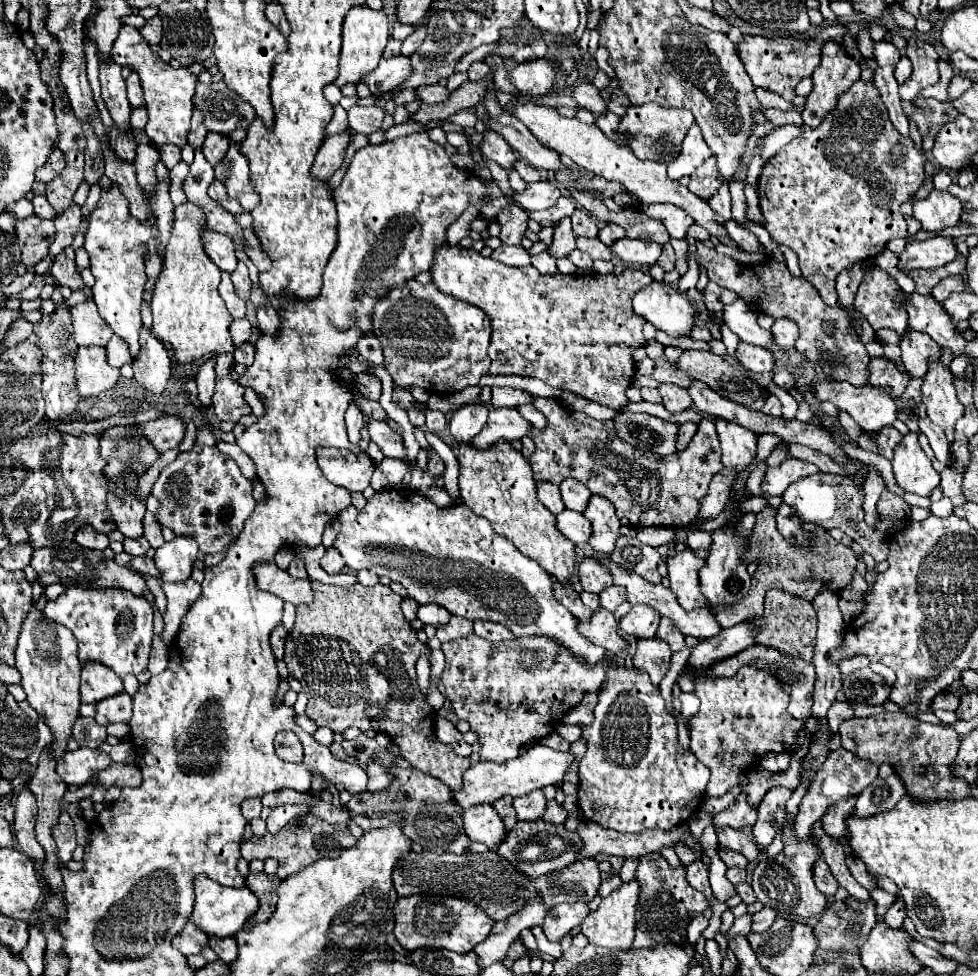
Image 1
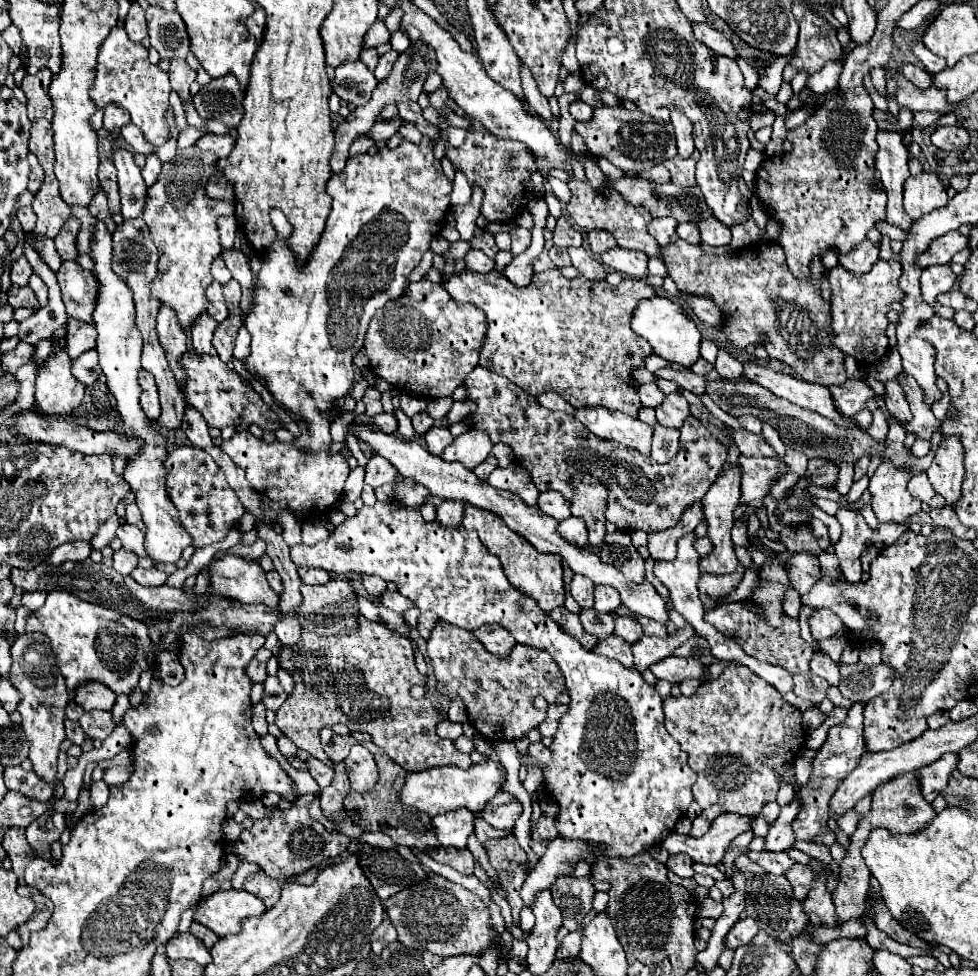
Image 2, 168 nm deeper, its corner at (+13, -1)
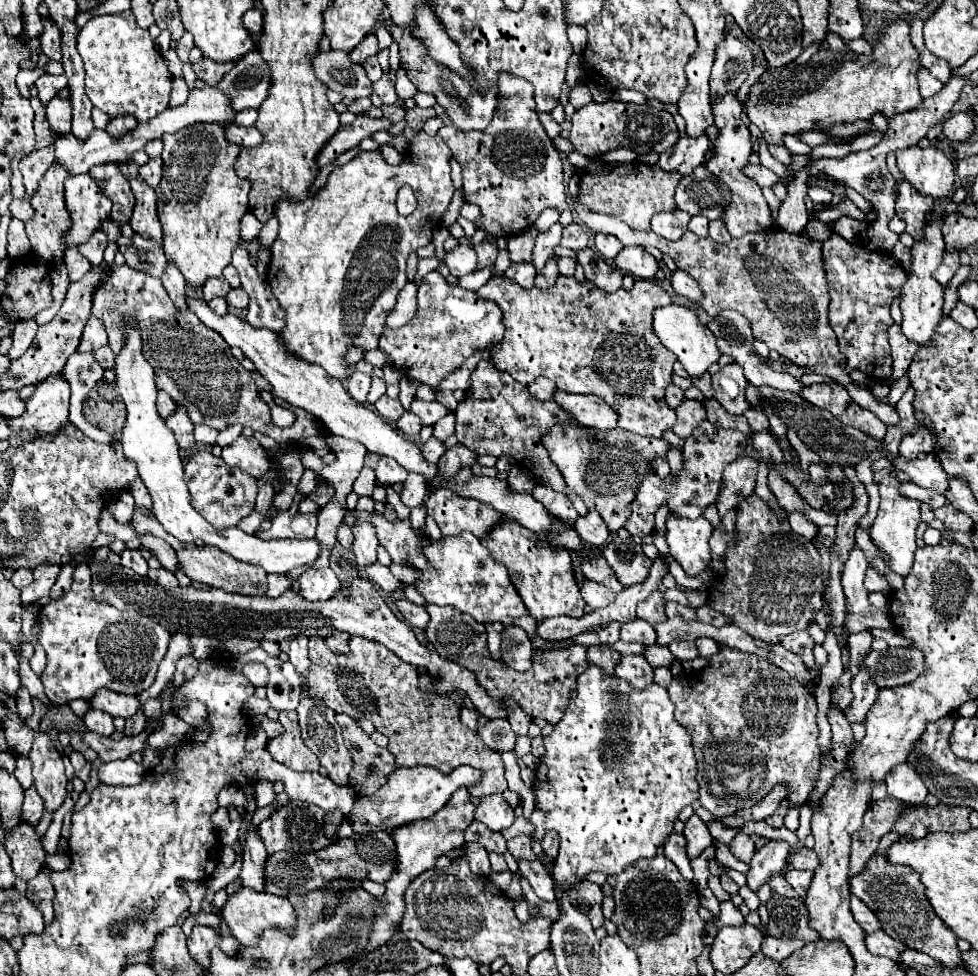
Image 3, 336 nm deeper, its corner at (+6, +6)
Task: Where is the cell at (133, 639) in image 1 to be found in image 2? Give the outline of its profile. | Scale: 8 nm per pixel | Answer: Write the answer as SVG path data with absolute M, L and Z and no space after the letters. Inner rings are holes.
M51 591L47 595L45 605L29 615L27 631L49 637L57 667L65 677L71 697L75 689L87 681L99 681L117 695L131 695L137 689L139 675L147 669L151 639L145 623L125 613L81 601L65 591Z

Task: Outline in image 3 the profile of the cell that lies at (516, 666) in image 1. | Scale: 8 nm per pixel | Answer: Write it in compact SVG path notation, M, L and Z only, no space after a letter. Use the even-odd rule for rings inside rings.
M426 606L430 622L426 628L428 640L434 644L436 652L450 662L456 662L476 674L476 682L486 690L494 700L514 698L518 706L532 718L544 718L548 724L558 724L566 706L576 694L576 678L586 670L586 646L568 646L556 650L534 650L532 668L528 672L516 672L506 664L490 656L486 644L486 628L480 622L474 622L468 614L462 614L450 606Z

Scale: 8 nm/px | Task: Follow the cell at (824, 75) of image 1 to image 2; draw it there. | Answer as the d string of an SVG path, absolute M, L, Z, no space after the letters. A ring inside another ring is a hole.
M793 3L793 15L799 23L799 43L793 59L785 65L783 79L791 81L799 71L819 71L827 61L841 59L841 43L829 21L819 17L811 5Z

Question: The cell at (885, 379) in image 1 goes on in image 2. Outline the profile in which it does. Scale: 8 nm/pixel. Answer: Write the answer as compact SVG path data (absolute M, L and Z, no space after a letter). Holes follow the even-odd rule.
M847 381L845 385L831 385L829 393L835 401L835 409L839 409L839 413L843 413L843 417L851 417L855 413L859 413L859 409L865 407L867 399L871 399L875 393L869 389L869 385L865 381Z

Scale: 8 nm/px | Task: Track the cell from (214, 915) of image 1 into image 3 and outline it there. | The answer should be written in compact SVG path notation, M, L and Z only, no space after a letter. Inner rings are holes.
M238 888L234 894L228 896L226 904L220 910L222 922L230 928L232 936L238 938L242 946L254 946L258 944L258 936L268 930L268 928L284 928L284 930L294 930L294 908L288 902L288 898L282 896L272 896L266 892L256 892L248 888Z

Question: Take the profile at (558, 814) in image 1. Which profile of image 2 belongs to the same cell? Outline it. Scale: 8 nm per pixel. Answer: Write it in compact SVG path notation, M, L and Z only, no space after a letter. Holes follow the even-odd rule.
M541 817L537 823L537 829L533 831L533 839L535 841L545 841L545 839L555 839L557 837L557 829L551 817Z

